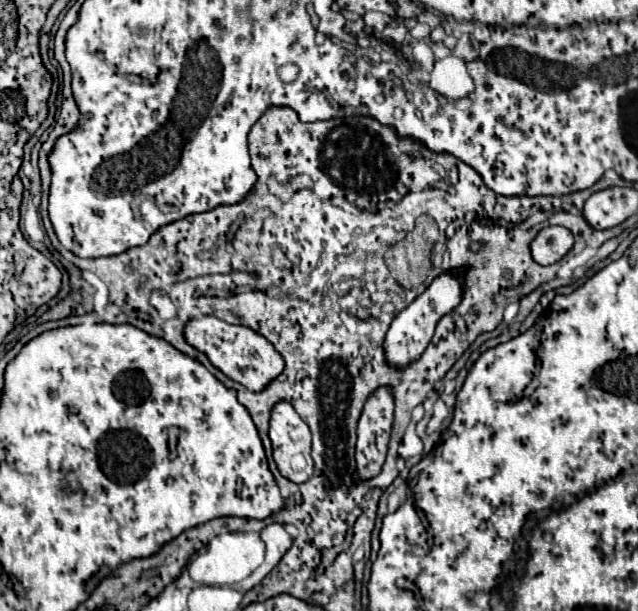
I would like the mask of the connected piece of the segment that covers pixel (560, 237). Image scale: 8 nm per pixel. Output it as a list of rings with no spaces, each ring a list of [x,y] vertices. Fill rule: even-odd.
[[[545,227],[531,243],[531,255],[539,265],[557,263],[573,247],[573,233],[567,227]]]

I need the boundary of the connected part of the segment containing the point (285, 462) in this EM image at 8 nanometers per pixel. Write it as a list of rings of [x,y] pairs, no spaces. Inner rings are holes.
[[[281,401],[273,407],[269,437],[273,443],[273,459],[283,477],[303,483],[313,475],[311,433],[297,411]]]

